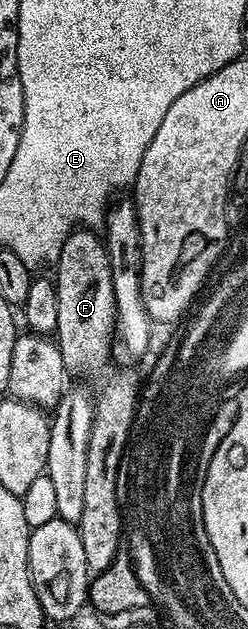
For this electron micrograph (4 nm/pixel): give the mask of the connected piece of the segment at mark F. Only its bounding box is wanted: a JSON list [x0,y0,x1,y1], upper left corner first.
[52,228,118,374]

